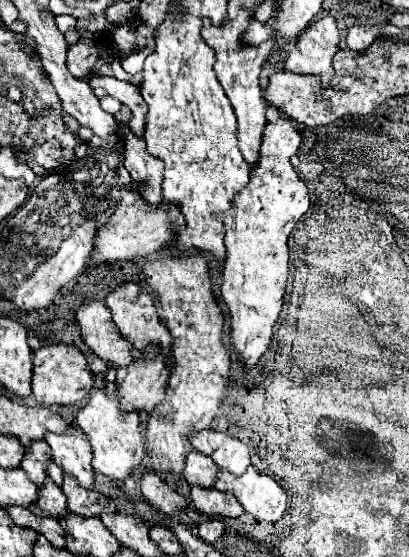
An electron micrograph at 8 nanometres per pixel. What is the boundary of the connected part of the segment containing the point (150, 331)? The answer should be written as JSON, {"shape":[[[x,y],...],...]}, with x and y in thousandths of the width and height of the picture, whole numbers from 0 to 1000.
{"shape":[[[293,508],[274,519],[274,526],[264,526],[259,533],[259,551],[274,558],[274,573],[279,580],[289,583],[293,598],[323,612],[323,619],[347,630],[362,616],[386,616],[396,623],[396,634],[406,645],[416,645],[416,616],[421,616],[421,605],[411,598],[411,591],[391,580],[391,569],[381,562],[381,551],[377,551],[377,533],[352,519],[342,515],[337,508]]]}

